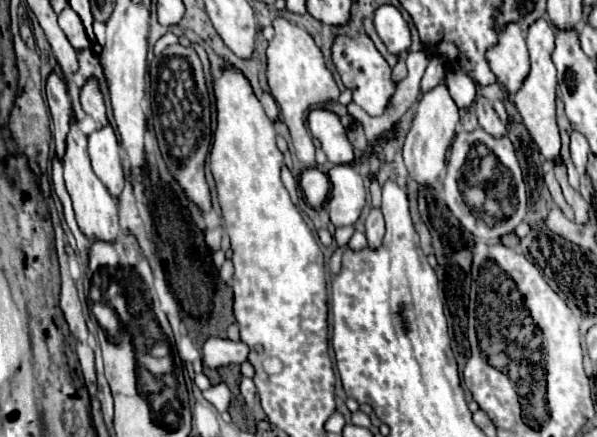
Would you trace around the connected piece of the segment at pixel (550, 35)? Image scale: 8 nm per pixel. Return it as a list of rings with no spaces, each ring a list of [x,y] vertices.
[[[539,19],[529,27],[527,33],[527,47],[529,47],[529,55],[531,55],[531,73],[525,79],[523,87],[513,95],[513,101],[525,121],[525,127],[529,129],[533,141],[539,147],[539,153],[549,159],[553,165],[559,165],[563,159],[559,155],[561,151],[561,137],[559,137],[559,129],[555,123],[555,89],[557,89],[557,71],[555,65],[551,61],[551,53],[553,53],[553,43],[555,41],[555,29],[549,25],[549,21]]]

